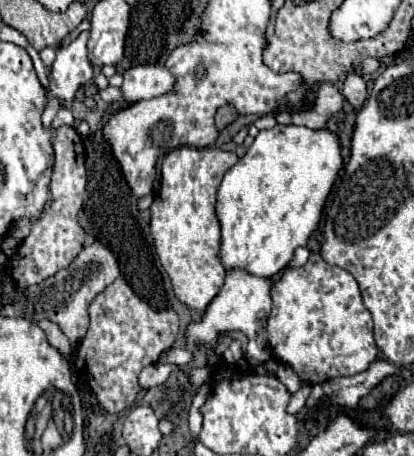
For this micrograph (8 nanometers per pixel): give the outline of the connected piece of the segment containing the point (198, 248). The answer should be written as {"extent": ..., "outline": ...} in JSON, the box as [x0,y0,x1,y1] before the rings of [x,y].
{"extent":[149,147,237,311],"outline":[[[179,147],[161,163],[161,191],[151,205],[149,229],[161,267],[171,279],[175,297],[197,311],[203,311],[209,305],[227,275],[219,261],[221,235],[215,215],[215,195],[223,175],[237,161],[235,153],[225,153],[217,147]]]}

